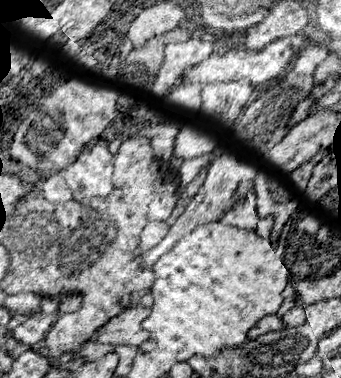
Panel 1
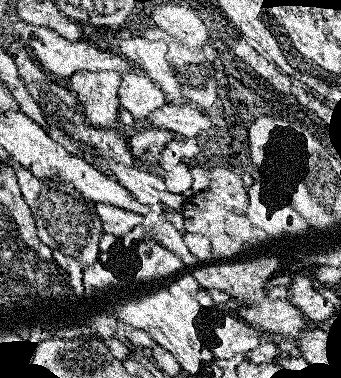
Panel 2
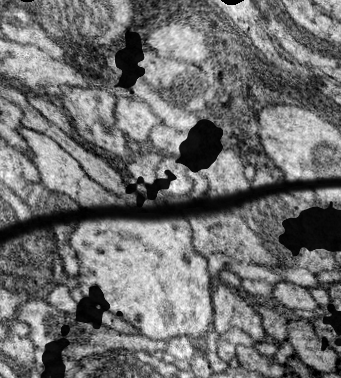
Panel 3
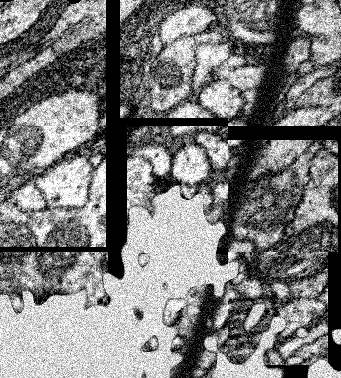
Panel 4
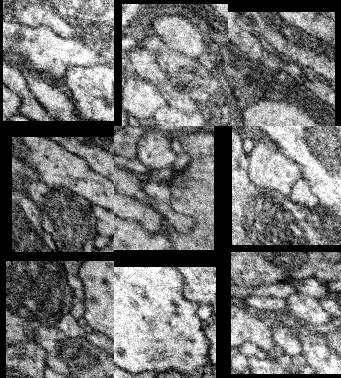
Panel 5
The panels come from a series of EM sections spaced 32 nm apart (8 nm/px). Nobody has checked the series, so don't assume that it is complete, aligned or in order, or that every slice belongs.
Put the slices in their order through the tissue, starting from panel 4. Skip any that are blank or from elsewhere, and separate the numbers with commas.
4, 1, 2, 5, 3

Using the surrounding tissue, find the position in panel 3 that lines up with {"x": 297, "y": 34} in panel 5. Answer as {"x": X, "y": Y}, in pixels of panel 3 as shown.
{"x": 306, "y": 38}

